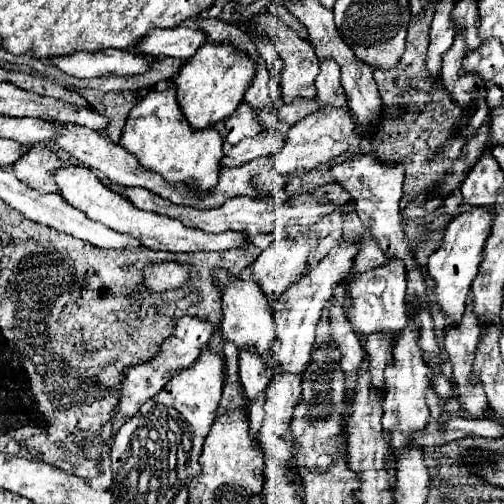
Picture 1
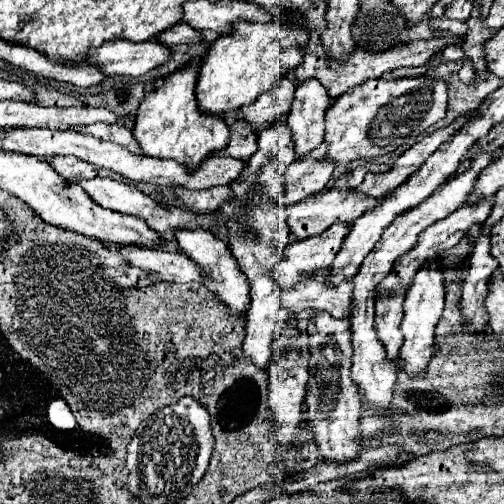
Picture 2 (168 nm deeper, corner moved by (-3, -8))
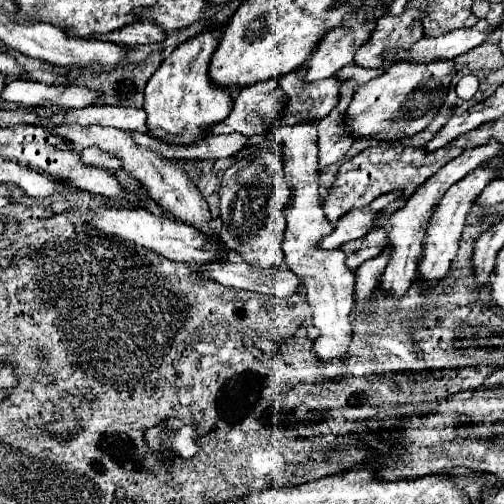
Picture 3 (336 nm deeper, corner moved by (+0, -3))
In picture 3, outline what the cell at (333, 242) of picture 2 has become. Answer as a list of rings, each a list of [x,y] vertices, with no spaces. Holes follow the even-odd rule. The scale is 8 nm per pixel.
[[[393,191],[389,195],[381,195],[377,197],[369,207],[363,207],[363,209],[353,209],[349,211],[347,215],[343,215],[333,233],[331,235],[325,235],[325,239],[321,239],[321,247],[325,249],[339,249],[343,243],[347,241],[353,241],[353,239],[359,239],[367,233],[367,229],[371,227],[373,219],[377,217],[377,213],[389,205],[391,201],[395,201],[397,197],[401,197],[403,193],[401,191]]]

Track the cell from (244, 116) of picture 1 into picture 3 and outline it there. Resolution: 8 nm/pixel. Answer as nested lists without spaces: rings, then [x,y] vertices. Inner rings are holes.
[[[127,131],[133,141],[137,145],[143,145],[147,149],[151,149],[153,153],[165,157],[165,159],[179,159],[179,161],[187,161],[187,159],[223,159],[223,157],[233,157],[237,151],[241,151],[247,143],[245,135],[237,135],[237,133],[229,133],[229,135],[211,135],[199,143],[193,145],[167,145],[161,143],[157,139],[153,139],[151,135],[139,133],[139,131]]]

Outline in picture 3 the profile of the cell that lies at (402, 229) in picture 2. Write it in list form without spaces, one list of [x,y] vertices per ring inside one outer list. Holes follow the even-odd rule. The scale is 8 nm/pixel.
[[[387,243],[387,247],[383,249],[383,253],[379,253],[373,259],[367,259],[357,271],[357,283],[355,283],[355,305],[359,311],[367,311],[367,307],[371,305],[371,297],[373,291],[377,287],[377,279],[383,275],[387,263],[391,259],[391,245]]]

